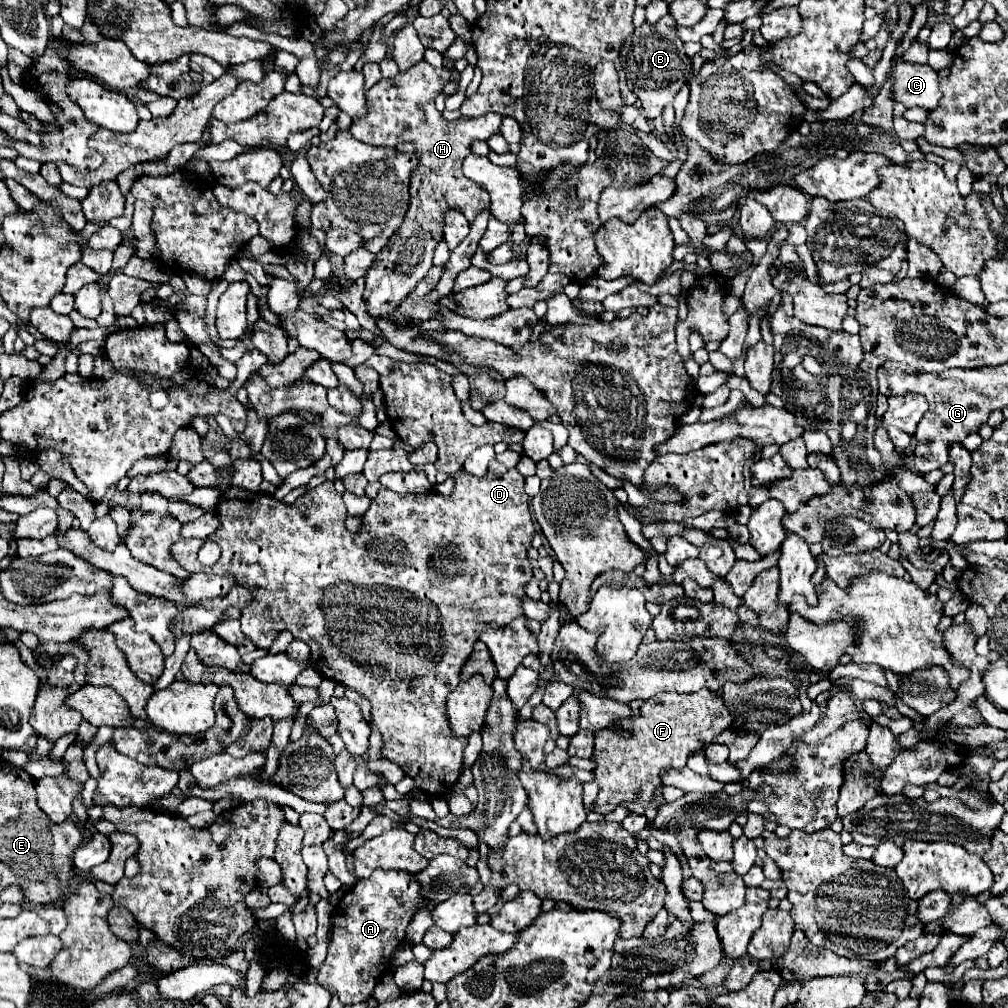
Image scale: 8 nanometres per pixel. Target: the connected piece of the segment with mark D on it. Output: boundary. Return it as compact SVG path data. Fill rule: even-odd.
M494 461L494 463L490 463L490 469L482 479L478 479L466 471L458 471L456 489L450 497L442 497L440 493L400 495L400 493L394 493L386 487L380 487L376 498L371 501L370 508L363 516L364 527L354 535L344 527L344 503L342 503L342 497L336 493L332 481L324 481L320 487L308 489L292 505L286 505L284 501L280 501L272 495L262 495L262 493L252 493L252 491L240 489L240 487L232 487L232 491L222 491L220 501L216 505L216 515L220 519L220 527L210 535L210 539L222 547L222 557L214 567L204 567L196 559L196 553L202 545L200 539L180 539L178 543L174 543L170 547L170 555L190 573L196 573L196 571L214 573L214 575L228 573L236 579L238 585L244 585L246 589L250 589L252 601L248 607L242 609L242 633L250 641L254 641L258 647L268 649L272 645L272 641L278 637L280 627L290 629L296 639L304 641L310 647L310 651L312 651L310 663L316 671L320 671L326 679L338 681L338 683L358 691L366 699L370 699L374 725L380 729L382 739L384 739L384 751L382 751L384 757L388 761L400 765L404 769L404 773L408 777L412 777L416 781L416 787L422 789L424 793L448 797L454 791L454 785L458 783L458 777L462 773L462 751L464 751L468 739L452 735L450 725L446 723L446 713L444 713L446 695L450 691L454 691L454 687L458 685L460 667L462 667L462 663L466 663L466 655L470 655L470 649L478 641L484 627L486 625L506 627L508 623L512 623L516 617L522 615L524 583L528 583L532 579L532 567L526 557L526 549L532 545L532 535L536 529L532 523L532 513L530 513L530 497L524 493L524 477L518 473L518 469L508 469L506 465ZM338 583L354 583L354 585L346 585L346 595L342 595L342 587L338 587ZM358 587L364 587L364 589L382 587L382 589L396 589L396 591L358 591ZM398 591L406 591L410 595L410 599L402 599L402 595L398 595Z

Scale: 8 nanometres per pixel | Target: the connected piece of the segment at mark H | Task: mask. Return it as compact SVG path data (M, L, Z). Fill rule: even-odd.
M420 61L414 65L414 69L409 69L406 73L398 73L394 79L382 79L378 85L370 87L366 93L366 103L368 103L368 115L364 119L354 119L350 133L362 141L362 143L370 143L370 145L398 145L398 143L414 143L418 147L416 155L420 159L418 169L414 171L412 179L410 179L410 211L406 213L406 219L400 227L400 231L396 231L388 243L384 245L384 249L380 253L376 253L376 259L372 263L372 267L366 273L366 289L364 289L364 303L368 307L368 313L372 317L382 317L386 315L386 311L392 311L400 299L404 299L410 291L414 291L416 283L428 273L428 269L432 267L432 253L434 247L438 245L438 241L442 241L442 211L446 211L446 207L458 207L468 221L474 221L478 213L486 211L490 207L490 197L486 195L486 191L482 191L482 187L478 187L476 183L466 181L466 177L462 175L462 161L464 157L470 153L470 143L476 139L488 139L492 135L500 134L500 123L502 123L502 115L492 115L486 113L477 118L469 118L462 116L456 121L448 121L442 117L442 113L434 107L434 99L440 95L444 83L450 79L450 73L444 67L432 67L428 61Z

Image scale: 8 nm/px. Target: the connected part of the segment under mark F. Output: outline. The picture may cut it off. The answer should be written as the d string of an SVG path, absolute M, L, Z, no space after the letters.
M696 691L690 695L658 693L648 699L638 719L624 719L622 731L630 731L630 737L614 733L610 729L596 733L594 761L598 763L594 775L600 783L600 793L594 803L596 813L610 813L622 801L638 801L644 807L650 803L654 789L660 785L660 771L668 767L684 767L692 751L704 749L714 735L732 725L730 713L714 691Z

